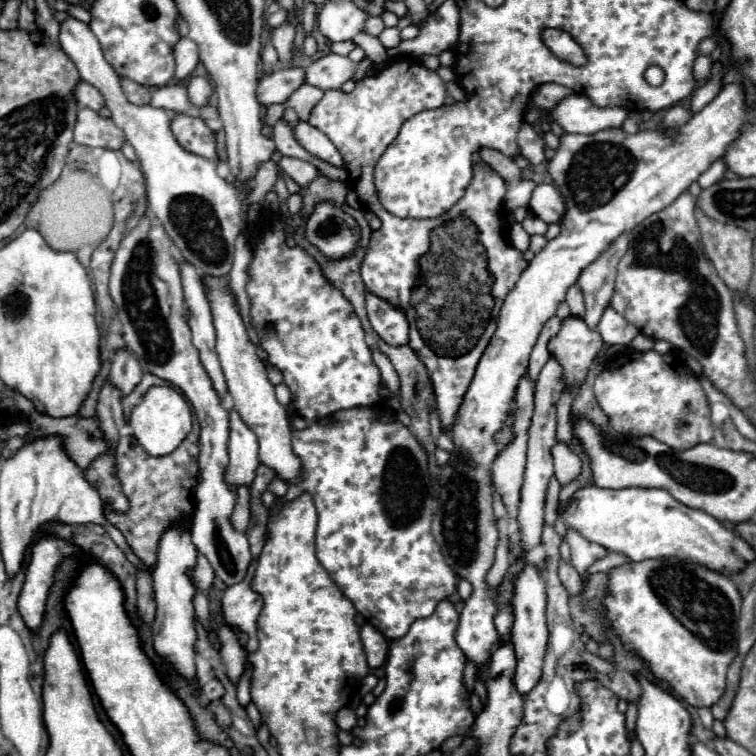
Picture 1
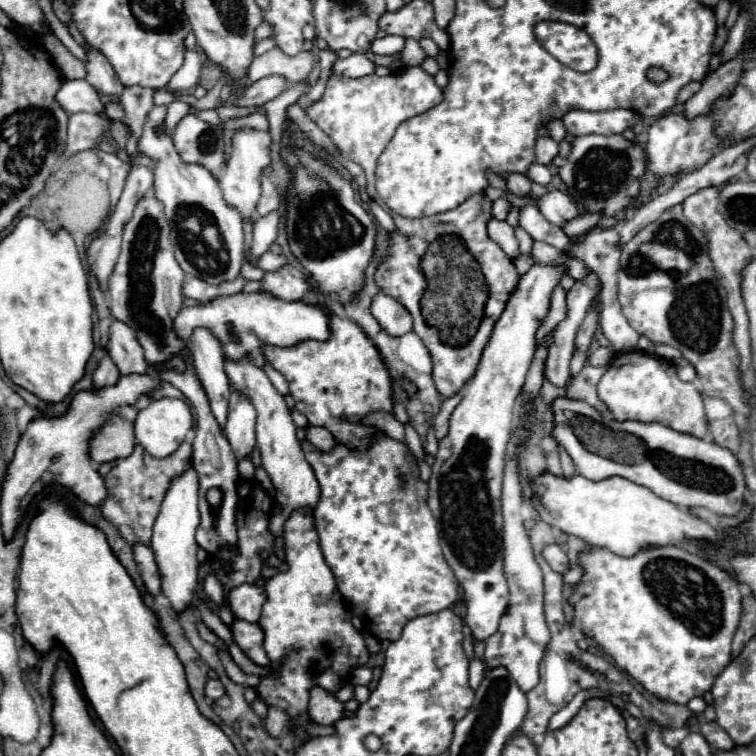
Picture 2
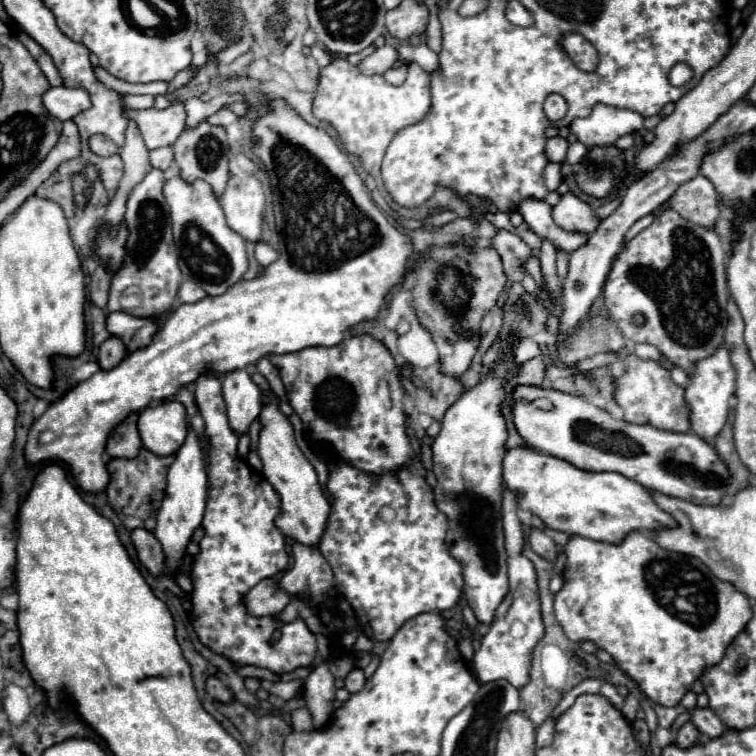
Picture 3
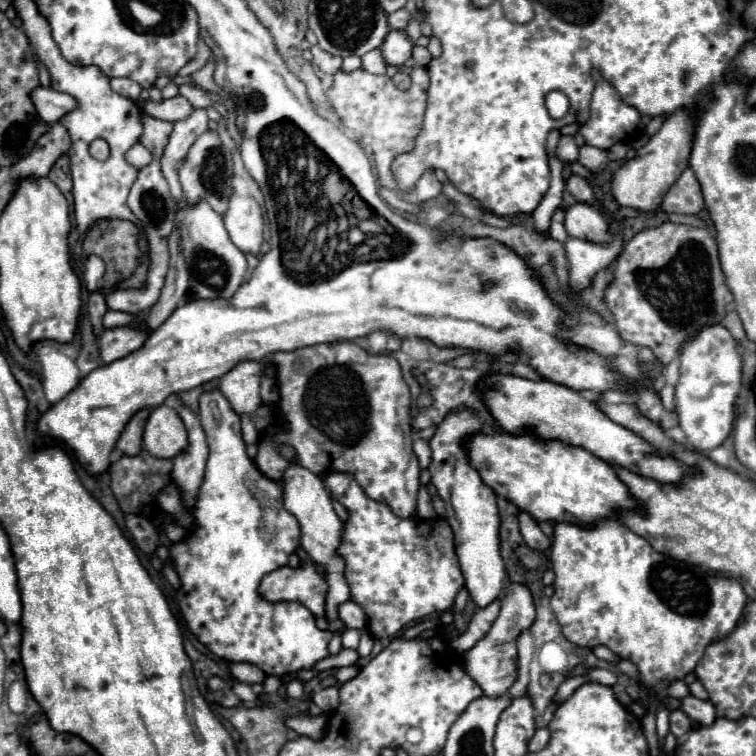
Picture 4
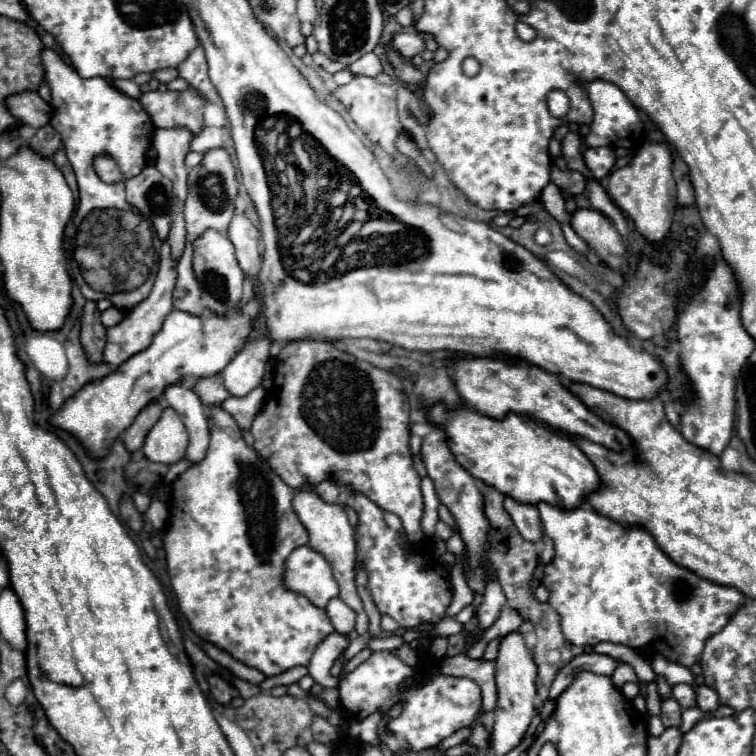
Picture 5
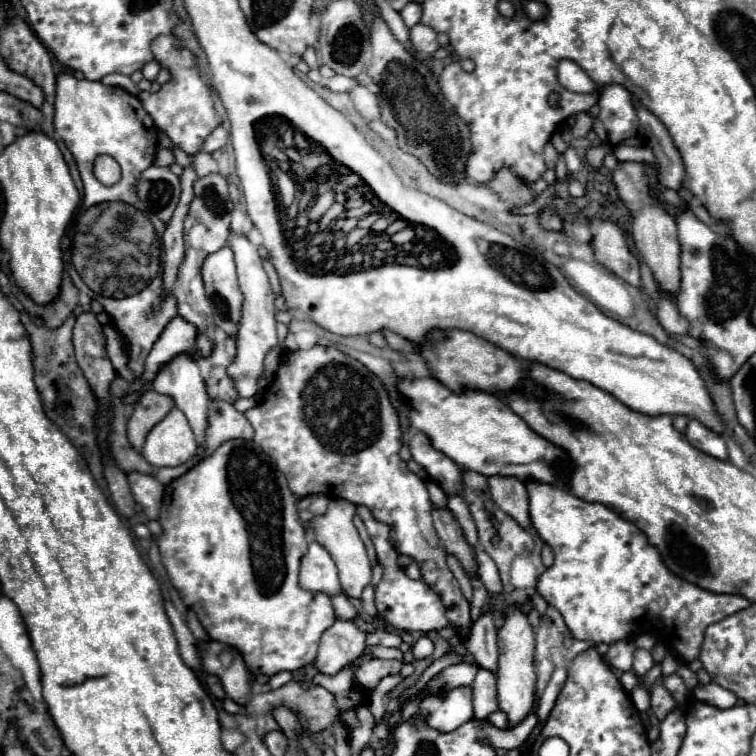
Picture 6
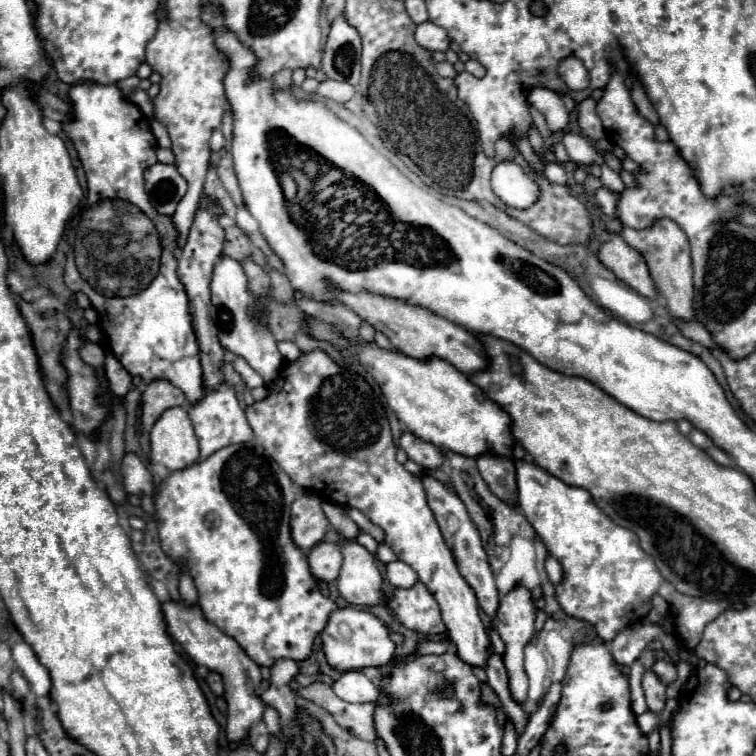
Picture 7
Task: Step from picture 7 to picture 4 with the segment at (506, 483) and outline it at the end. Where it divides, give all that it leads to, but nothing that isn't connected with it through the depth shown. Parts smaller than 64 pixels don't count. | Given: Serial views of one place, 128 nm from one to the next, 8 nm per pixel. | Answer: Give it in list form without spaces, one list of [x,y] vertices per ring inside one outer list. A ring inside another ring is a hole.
[[[520,512],[518,520],[520,520],[520,532],[522,532],[522,536],[524,536],[524,542],[526,542],[530,548],[540,550],[540,552],[544,552],[544,550],[550,548],[550,538],[542,534],[542,530],[538,528],[536,520],[534,520],[530,514]]]

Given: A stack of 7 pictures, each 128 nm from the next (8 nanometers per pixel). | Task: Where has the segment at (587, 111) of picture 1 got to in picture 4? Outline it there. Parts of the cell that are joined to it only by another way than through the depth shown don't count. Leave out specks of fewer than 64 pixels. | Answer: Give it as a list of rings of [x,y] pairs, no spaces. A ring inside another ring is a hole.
[[[598,80],[594,94],[592,94],[592,104],[590,104],[590,120],[580,128],[580,134],[584,136],[586,144],[596,146],[602,150],[608,150],[617,142],[626,140],[628,136],[637,136],[636,130],[640,128],[640,112],[620,100],[620,94],[608,84],[606,80]]]

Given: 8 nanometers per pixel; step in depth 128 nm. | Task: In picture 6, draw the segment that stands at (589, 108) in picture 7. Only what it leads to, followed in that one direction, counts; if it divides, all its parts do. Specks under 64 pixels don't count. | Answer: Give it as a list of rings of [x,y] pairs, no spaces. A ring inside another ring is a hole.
[[[580,112],[578,116],[576,116],[576,124],[574,124],[574,130],[572,130],[572,134],[574,136],[586,136],[590,130],[592,130],[592,126],[594,126],[594,118],[592,118],[592,114],[588,114],[588,112]]]

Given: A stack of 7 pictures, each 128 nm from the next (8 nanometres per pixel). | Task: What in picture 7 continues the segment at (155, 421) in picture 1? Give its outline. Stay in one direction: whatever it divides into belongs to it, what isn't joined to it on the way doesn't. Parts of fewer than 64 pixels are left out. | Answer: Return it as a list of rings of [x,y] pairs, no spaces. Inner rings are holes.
[[[168,408],[150,432],[152,462],[164,464],[168,470],[182,470],[200,458],[198,440],[188,420],[186,408]]]

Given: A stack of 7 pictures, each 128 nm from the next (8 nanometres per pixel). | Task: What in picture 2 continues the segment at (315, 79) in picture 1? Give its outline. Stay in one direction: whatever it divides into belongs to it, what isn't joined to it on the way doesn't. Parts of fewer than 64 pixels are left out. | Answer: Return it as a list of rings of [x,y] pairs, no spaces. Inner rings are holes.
[[[352,54],[346,60],[338,58],[336,64],[332,66],[332,74],[346,76],[346,78],[348,76],[350,78],[362,78],[362,76],[374,74],[374,70],[376,70],[376,64],[366,54]],[[300,82],[300,84],[292,84],[286,92],[282,92],[280,96],[276,96],[276,100],[270,100],[268,104],[262,104],[260,108],[264,110],[268,122],[270,122],[270,134],[272,138],[278,142],[280,140],[280,134],[282,134],[282,126],[284,126],[284,120],[286,120],[286,108],[294,102],[298,102],[298,98],[302,96],[302,92],[306,90],[306,82]]]

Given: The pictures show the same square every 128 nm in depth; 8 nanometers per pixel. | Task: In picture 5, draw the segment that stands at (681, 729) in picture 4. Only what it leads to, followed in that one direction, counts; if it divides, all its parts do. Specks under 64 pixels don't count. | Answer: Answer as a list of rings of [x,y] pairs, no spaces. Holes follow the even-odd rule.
[[[664,698],[662,700],[662,714],[660,714],[660,718],[662,718],[662,722],[664,722],[664,726],[668,728],[668,726],[680,726],[680,704],[674,700],[674,698]]]

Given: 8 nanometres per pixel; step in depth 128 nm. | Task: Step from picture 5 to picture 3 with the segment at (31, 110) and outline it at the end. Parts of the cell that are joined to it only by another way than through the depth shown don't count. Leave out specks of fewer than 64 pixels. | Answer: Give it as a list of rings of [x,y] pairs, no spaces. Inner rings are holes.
[[[58,86],[58,88],[48,88],[48,92],[44,92],[42,104],[52,116],[64,122],[90,108],[90,96],[82,88]]]

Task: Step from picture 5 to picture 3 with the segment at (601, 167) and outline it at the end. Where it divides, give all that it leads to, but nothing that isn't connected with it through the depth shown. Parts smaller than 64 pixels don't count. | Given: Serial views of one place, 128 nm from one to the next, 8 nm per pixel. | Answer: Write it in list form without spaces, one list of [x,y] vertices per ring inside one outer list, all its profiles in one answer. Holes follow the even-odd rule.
[[[574,142],[574,144],[570,144],[570,148],[568,148],[566,162],[568,162],[568,164],[578,164],[588,152],[590,152],[590,148],[586,148],[582,142]]]

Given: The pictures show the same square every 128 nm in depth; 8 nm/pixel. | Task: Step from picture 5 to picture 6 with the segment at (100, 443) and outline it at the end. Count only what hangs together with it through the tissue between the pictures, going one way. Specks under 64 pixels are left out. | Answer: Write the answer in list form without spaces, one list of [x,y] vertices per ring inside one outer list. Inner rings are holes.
[[[180,316],[172,318],[168,322],[168,326],[164,328],[162,336],[158,338],[158,342],[154,344],[154,348],[146,360],[146,370],[144,370],[144,376],[140,382],[146,386],[166,362],[170,362],[174,356],[178,356],[182,352],[190,352],[194,358],[200,358],[194,342],[196,342],[194,324],[186,322]]]

